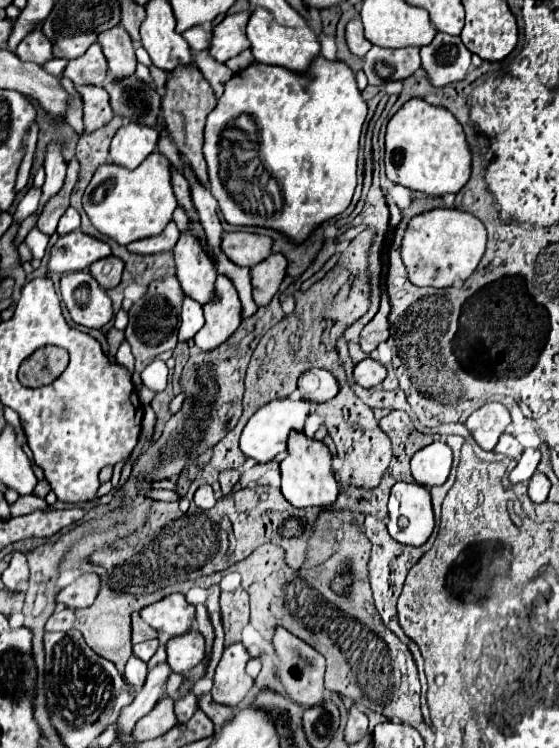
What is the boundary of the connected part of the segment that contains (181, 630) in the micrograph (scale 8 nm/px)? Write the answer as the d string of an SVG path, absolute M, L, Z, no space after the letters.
M169 594L141 610L141 618L159 632L159 636L179 636L191 630L195 606L191 606L183 594Z

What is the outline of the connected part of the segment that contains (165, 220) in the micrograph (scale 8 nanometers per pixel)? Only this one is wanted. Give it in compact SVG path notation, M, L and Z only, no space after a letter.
M157 150L151 152L151 156L135 170L125 170L117 164L99 166L83 194L83 208L91 224L121 246L157 236L157 232L165 230L171 222L175 206L177 198L171 188L169 160L165 160L165 156Z

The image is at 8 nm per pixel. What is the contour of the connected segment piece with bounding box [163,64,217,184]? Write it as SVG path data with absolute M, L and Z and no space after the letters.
M179 64L173 72L169 72L169 80L165 84L163 94L163 118L167 124L167 130L177 146L177 150L183 154L187 164L193 168L195 176L205 184L207 182L207 164L203 158L203 132L205 132L205 118L215 108L215 94L209 86L209 82L203 78L199 68L193 64Z

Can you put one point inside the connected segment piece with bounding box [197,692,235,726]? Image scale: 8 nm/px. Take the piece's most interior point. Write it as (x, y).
(219, 714)

